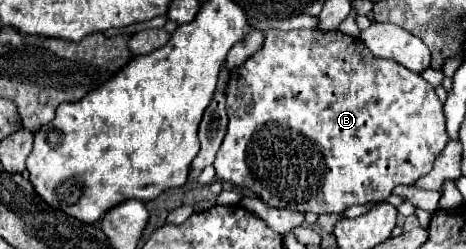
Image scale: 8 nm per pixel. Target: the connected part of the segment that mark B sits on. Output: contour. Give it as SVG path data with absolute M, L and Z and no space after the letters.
M267 30L265 44L261 46L261 50L257 50L257 54L253 54L253 58L249 58L245 64L231 70L225 96L227 96L229 126L223 144L217 152L217 160L213 164L217 178L231 182L233 186L245 190L247 194L259 198L261 202L273 208L287 208L287 210L315 212L315 214L341 214L349 206L383 200L393 192L395 186L415 184L421 176L431 172L437 154L445 148L449 140L445 132L443 102L437 98L435 88L427 80L423 80L421 74L409 72L407 68L403 68L393 60L375 58L359 38L347 36L339 30L327 30L327 32L325 30L289 30L289 32Z

